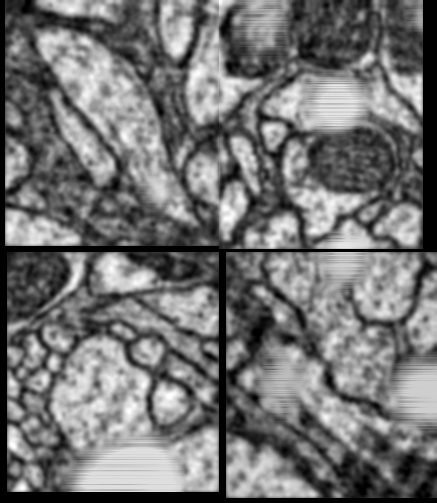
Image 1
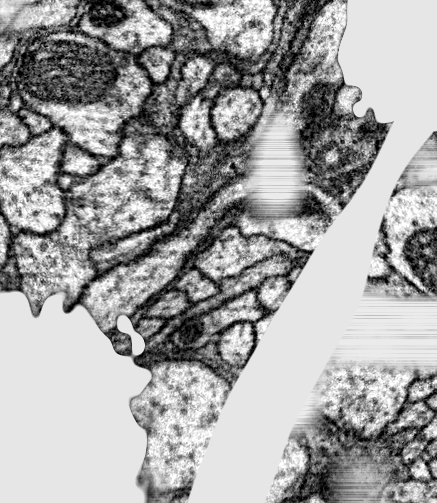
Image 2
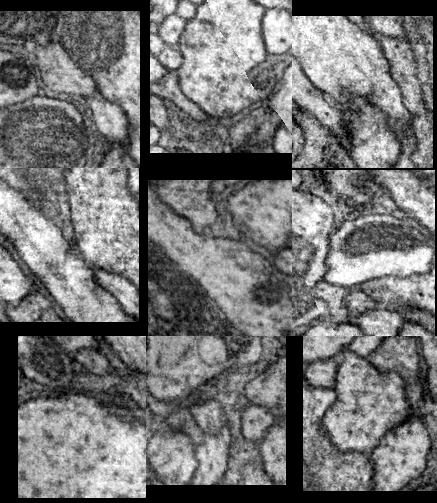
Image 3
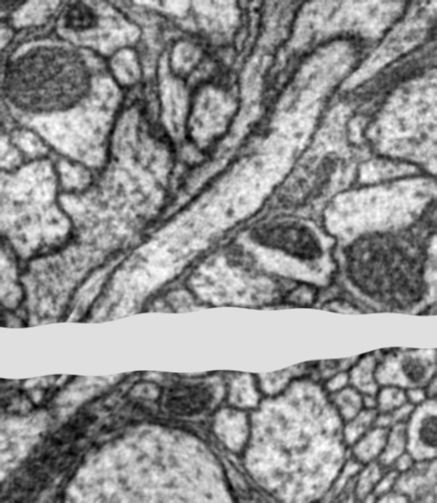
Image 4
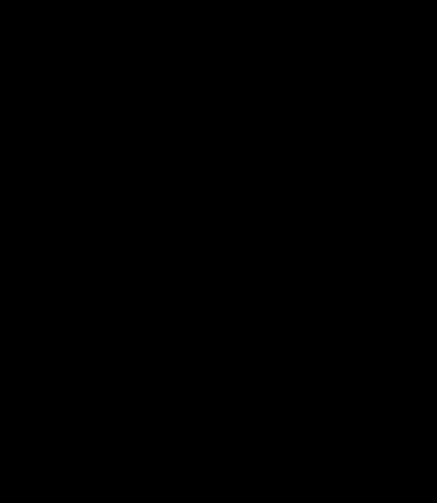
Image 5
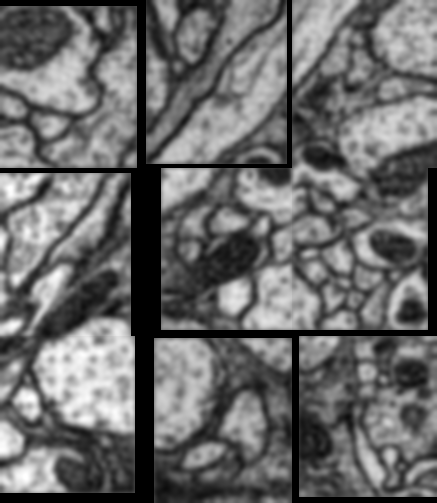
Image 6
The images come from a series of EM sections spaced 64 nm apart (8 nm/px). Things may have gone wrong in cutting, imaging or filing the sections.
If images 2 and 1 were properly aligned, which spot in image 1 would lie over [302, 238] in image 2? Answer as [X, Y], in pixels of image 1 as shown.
[121, 287]

